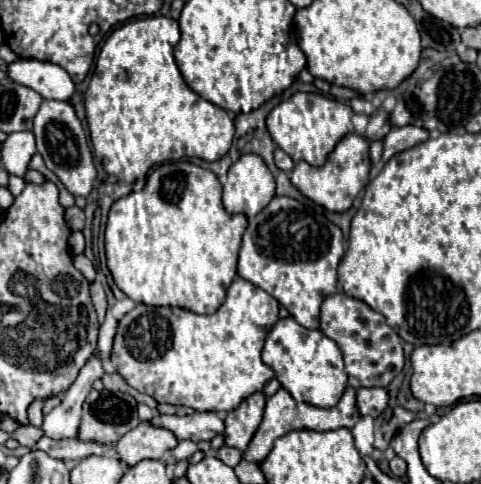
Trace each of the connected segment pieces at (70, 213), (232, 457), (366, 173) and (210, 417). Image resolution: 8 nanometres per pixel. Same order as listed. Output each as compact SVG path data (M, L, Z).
M76 205L65 210L65 219L72 231L82 231L85 225L84 211Z
M222 446L220 450L216 450L214 452L224 464L228 464L228 466L236 466L240 460L242 460L242 452L238 450L238 448L230 448L230 446Z
M346 134L336 148L330 152L324 166L310 166L308 162L298 162L290 174L292 184L310 200L316 204L332 210L332 212L344 212L352 206L354 198L362 190L362 186L370 180L370 156L368 156L370 142L362 134Z
M194 412L190 416L156 416L152 424L172 430L178 440L212 440L224 432L224 420L216 412Z

